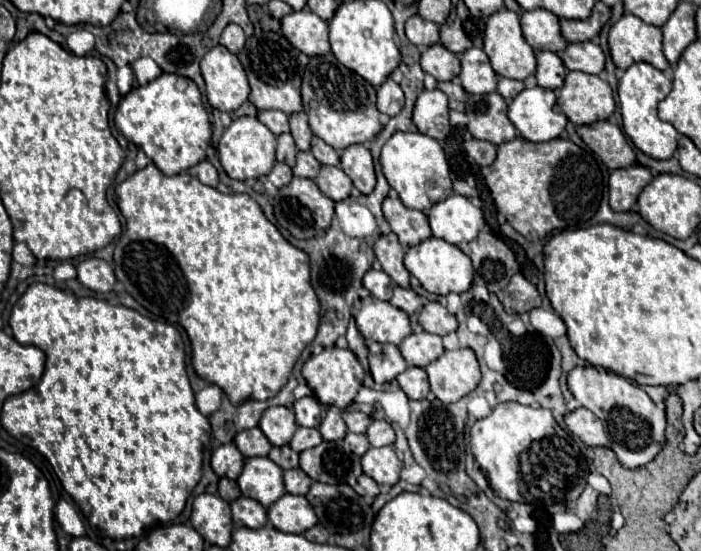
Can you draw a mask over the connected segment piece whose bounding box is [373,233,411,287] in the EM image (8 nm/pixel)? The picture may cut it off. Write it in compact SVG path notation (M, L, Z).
M395 233L389 235L381 235L375 243L375 255L379 259L379 263L383 265L383 271L401 287L409 287L409 277L411 273L405 269L403 265L403 255L405 249L401 247L399 239Z

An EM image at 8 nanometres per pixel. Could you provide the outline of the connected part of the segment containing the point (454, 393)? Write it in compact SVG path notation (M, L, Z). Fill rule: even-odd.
M473 349L445 351L439 359L425 367L431 383L431 391L443 403L455 403L471 393L479 381L481 371Z

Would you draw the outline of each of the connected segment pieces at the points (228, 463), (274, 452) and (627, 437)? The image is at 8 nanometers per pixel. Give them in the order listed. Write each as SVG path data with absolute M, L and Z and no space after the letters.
M233 443L221 445L213 451L211 467L219 477L237 479L243 471L243 465L245 465L245 457L241 455L241 451Z
M281 445L281 447L273 447L269 453L269 459L273 459L273 463L277 463L281 469L293 469L299 465L299 455L289 447L289 445Z
M575 367L567 377L569 391L573 397L589 411L593 411L603 423L609 433L609 447L615 451L619 463L627 469L643 467L657 457L657 453L665 445L665 411L659 409L649 395L633 385L629 379L599 371L595 367Z

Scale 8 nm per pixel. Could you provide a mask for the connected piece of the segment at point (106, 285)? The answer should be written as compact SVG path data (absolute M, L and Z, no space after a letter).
M87 257L77 265L77 279L91 291L107 293L115 285L115 273L111 265L97 257Z

